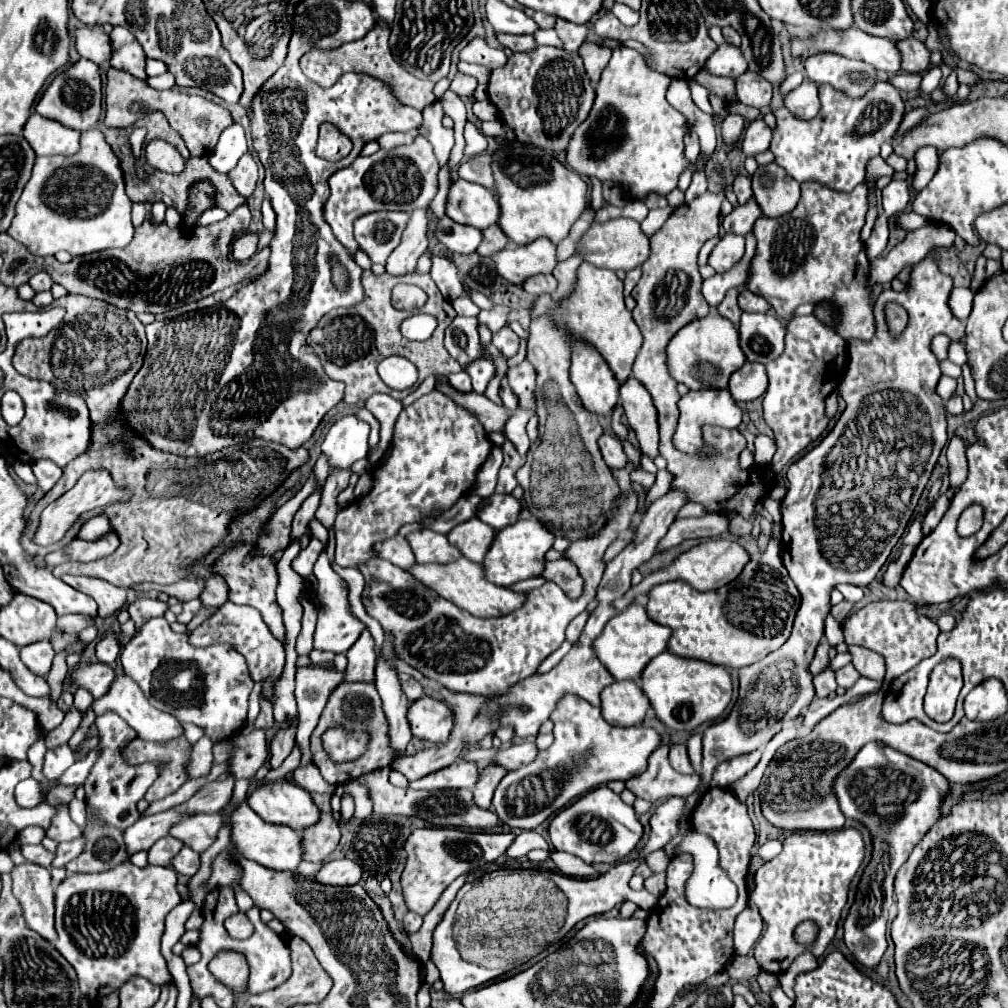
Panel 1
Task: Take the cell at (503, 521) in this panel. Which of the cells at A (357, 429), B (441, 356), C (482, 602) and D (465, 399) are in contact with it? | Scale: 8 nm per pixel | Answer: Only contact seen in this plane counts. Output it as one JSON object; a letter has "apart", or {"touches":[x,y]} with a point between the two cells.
{"A":"apart","B":"apart","C":"apart","D":"apart"}

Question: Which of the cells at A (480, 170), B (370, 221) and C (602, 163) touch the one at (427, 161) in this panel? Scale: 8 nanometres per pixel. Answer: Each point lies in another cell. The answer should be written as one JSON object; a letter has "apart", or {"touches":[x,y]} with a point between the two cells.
{"A":"apart","B":{"touches":[373,212]},"C":"apart"}

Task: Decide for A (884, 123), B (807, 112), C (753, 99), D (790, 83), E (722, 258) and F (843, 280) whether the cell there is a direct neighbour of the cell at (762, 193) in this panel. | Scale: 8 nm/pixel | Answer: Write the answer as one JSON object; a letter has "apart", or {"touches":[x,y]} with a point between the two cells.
{"A":{"touches":[787,172]},"B":"apart","C":"apart","D":"apart","E":"apart","F":{"touches":[787,212]}}

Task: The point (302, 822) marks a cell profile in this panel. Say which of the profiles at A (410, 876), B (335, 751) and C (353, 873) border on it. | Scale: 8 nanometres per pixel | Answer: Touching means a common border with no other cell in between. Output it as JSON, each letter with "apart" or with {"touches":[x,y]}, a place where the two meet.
{"A":"apart","B":"apart","C":"apart"}

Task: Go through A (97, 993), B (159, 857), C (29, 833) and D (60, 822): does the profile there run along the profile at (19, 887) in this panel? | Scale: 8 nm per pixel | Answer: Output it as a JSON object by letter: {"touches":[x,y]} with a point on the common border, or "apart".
{"A":{"touches":[54,915]},"B":"apart","C":"apart","D":"apart"}

